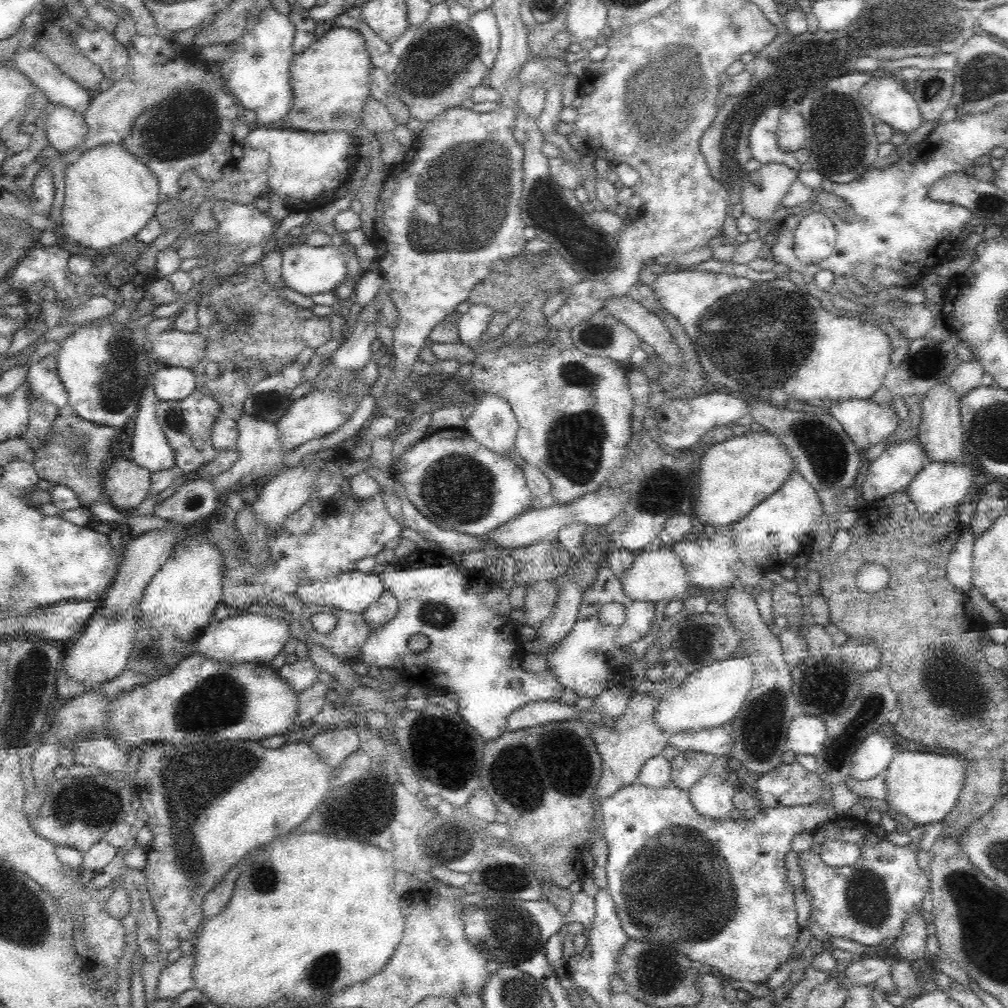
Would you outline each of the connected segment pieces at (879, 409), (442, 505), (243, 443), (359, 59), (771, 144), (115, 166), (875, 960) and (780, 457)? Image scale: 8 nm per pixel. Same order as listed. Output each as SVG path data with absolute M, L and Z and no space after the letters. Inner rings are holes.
M842 398L828 409L856 446L868 448L886 440L898 426L892 405L878 404L872 398Z
M464 427L428 431L399 456L398 463L392 468L392 476L404 486L408 500L436 526L474 536L482 536L514 519L526 508L531 508L533 500L520 461L506 454L488 450L475 441Z
M242 412L238 417L237 427L239 437L235 446L235 452L238 454L238 458L231 468L218 474L218 476L212 477L214 487L216 487L216 494L240 483L241 478L244 478L247 474L256 474L258 478L268 475L272 468L274 468L274 465L281 462L283 456L290 452L290 450L284 449L282 437L278 433L276 424L262 420L262 418L257 416L252 416L247 412Z
M336 28L320 32L317 40L300 54L294 53L289 66L290 87L294 90L286 124L296 130L352 132L362 120L364 104L371 96L370 70L373 66L363 36L352 28Z
M768 106L760 118L754 120L748 144L752 159L762 163L782 163L798 172L803 166L798 162L794 153L787 153L778 147L776 130L780 118L780 106Z
M106 143L77 154L65 170L62 230L86 248L110 248L130 241L155 216L160 202L158 178L122 144Z
M861 956L847 964L844 972L841 974L843 980L848 985L868 985L876 982L884 974L890 973L890 966L894 960L878 958L877 956Z
M767 431L747 432L744 436L734 436L726 442L720 442L716 446L708 448L706 454L702 456L702 462L698 462L695 517L698 517L709 531L714 526L734 525L745 518L759 502L768 498L770 494L774 494L774 491L782 486L782 482L786 482L786 478L790 478L790 474L794 470L797 468L788 449L784 448L784 444L776 435Z

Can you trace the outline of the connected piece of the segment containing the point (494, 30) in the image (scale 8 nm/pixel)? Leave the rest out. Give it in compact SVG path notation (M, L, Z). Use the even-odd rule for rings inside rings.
M491 8L486 9L473 13L468 23L478 40L478 45L480 45L480 60L489 70L495 63L501 40L496 15L494 15Z

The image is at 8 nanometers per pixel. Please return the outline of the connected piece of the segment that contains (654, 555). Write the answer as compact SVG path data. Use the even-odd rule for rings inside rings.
M671 546L666 548L660 548L656 552L642 552L636 560L630 565L628 569L623 572L622 579L622 589L626 593L626 597L635 600L635 601L644 601L644 602L658 602L667 598L672 601L673 599L682 599L683 597L690 597L690 588L691 584L686 577L686 569L682 565L682 559L678 555L674 554L674 549Z

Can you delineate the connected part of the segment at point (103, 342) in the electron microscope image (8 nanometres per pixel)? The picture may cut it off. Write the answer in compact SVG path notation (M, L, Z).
M100 320L79 326L66 339L59 341L56 351L57 370L68 393L68 408L80 418L100 426L122 428L134 416L143 390L152 378L149 368L150 351L135 338L135 327L120 327L120 323Z

